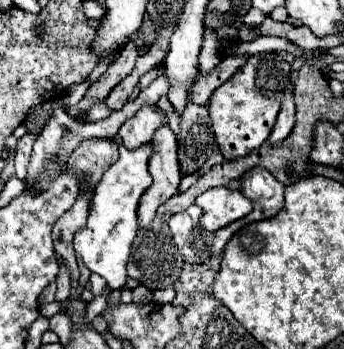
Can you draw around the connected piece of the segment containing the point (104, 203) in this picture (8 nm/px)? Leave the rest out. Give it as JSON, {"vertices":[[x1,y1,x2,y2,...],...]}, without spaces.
{"vertices":[[145,144,137,150,119,146,119,160,103,174,101,182,95,188,87,226,75,234,75,252,83,260,83,264,105,280,118,280,118,289,125,286,128,278,129,250,139,228,139,198,151,186,151,174,147,172,151,150,151,144]]}

